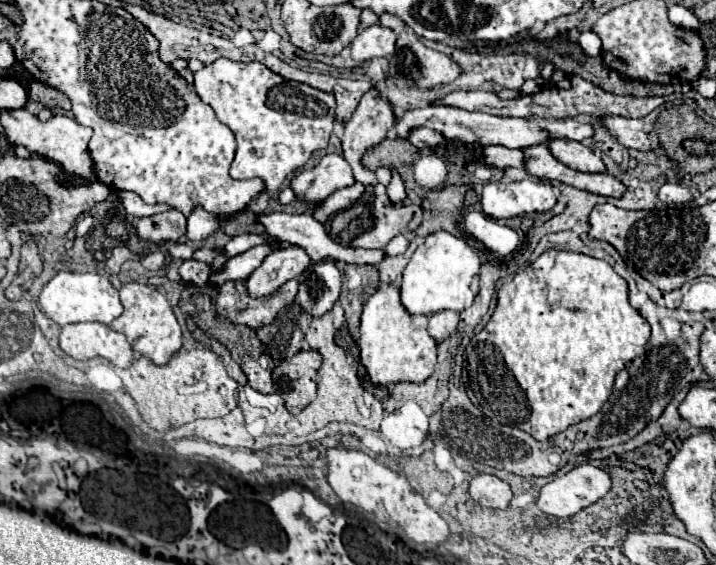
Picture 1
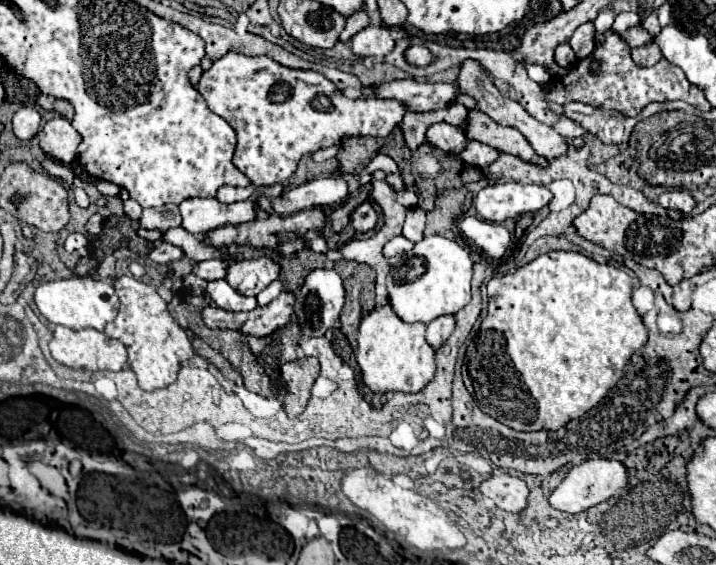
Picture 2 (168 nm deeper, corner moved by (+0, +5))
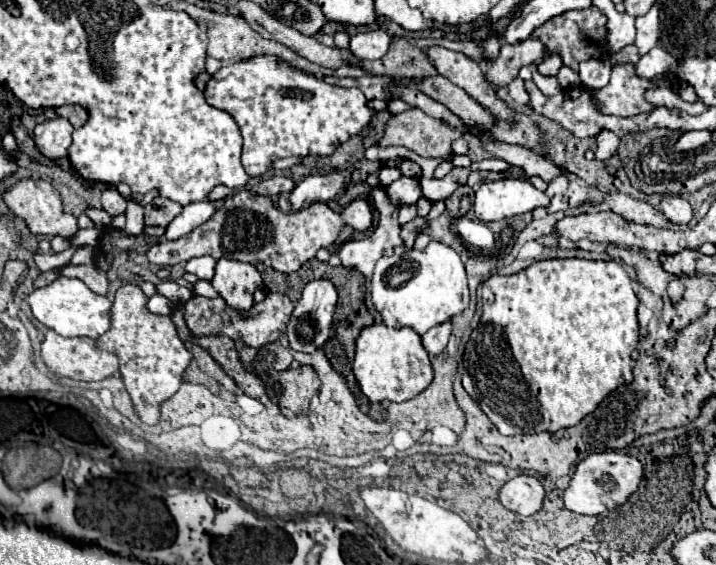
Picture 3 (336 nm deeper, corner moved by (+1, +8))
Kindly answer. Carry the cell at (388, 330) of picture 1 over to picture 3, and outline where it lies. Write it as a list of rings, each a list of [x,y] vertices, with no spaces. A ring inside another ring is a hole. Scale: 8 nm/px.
[[[373,324],[365,328],[357,338],[353,374],[361,392],[369,402],[405,402],[423,392],[433,380],[433,368],[427,350],[421,344],[421,336],[411,328],[387,328],[385,324]]]

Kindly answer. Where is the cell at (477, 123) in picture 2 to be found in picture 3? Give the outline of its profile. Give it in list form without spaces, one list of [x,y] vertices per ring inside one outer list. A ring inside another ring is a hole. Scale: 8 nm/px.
[[[427,76],[427,78],[417,78],[415,88],[429,98],[445,104],[453,114],[457,114],[465,124],[469,126],[479,126],[479,130],[489,130],[493,126],[493,118],[489,112],[477,104],[463,88],[455,86],[449,82],[445,76]]]

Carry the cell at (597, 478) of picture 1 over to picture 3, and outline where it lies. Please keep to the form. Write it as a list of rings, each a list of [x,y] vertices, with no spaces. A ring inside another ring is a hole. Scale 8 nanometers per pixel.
[[[621,452],[589,454],[585,460],[577,464],[575,476],[563,496],[563,502],[571,512],[577,514],[597,516],[603,512],[611,512],[617,506],[623,506],[629,500],[629,496],[637,492],[641,478],[643,478],[643,464],[629,454]]]

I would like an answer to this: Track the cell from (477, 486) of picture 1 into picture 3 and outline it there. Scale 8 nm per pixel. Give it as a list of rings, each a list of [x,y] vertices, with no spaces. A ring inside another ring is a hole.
[[[517,476],[501,488],[501,504],[517,514],[531,516],[543,508],[545,488],[535,476]]]

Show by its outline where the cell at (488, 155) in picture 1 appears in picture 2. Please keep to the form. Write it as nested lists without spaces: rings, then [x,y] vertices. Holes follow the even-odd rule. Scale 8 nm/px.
[[[470,141],[468,147],[460,153],[462,161],[466,161],[474,167],[480,167],[480,169],[486,169],[498,157],[500,157],[500,151],[496,151],[494,147],[486,145],[486,143],[478,143],[478,141]]]

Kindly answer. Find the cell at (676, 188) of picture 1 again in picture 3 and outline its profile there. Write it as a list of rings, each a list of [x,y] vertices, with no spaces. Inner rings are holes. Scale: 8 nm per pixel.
[[[667,196],[661,202],[661,212],[669,222],[687,224],[693,217],[691,204],[683,196]]]

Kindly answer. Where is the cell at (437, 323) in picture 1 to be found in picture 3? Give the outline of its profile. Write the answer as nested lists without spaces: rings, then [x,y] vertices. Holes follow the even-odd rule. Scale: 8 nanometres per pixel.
[[[443,322],[439,326],[433,326],[421,336],[423,348],[427,350],[429,356],[437,356],[447,348],[447,340],[451,336],[451,322]]]

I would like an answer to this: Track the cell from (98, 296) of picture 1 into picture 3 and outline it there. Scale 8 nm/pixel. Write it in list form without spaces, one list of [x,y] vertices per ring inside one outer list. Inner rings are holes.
[[[59,276],[45,288],[37,288],[27,298],[33,316],[45,324],[47,328],[53,328],[61,336],[87,336],[87,338],[99,338],[105,334],[111,326],[109,322],[109,308],[111,300],[107,296],[99,296],[93,290],[89,290],[79,278],[63,278]]]

